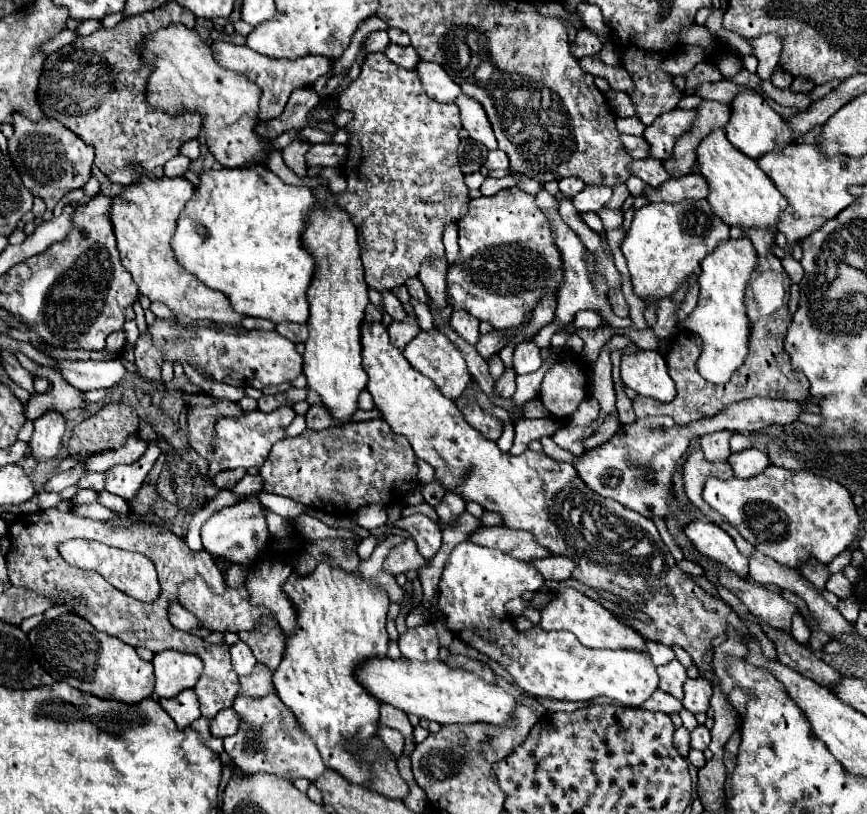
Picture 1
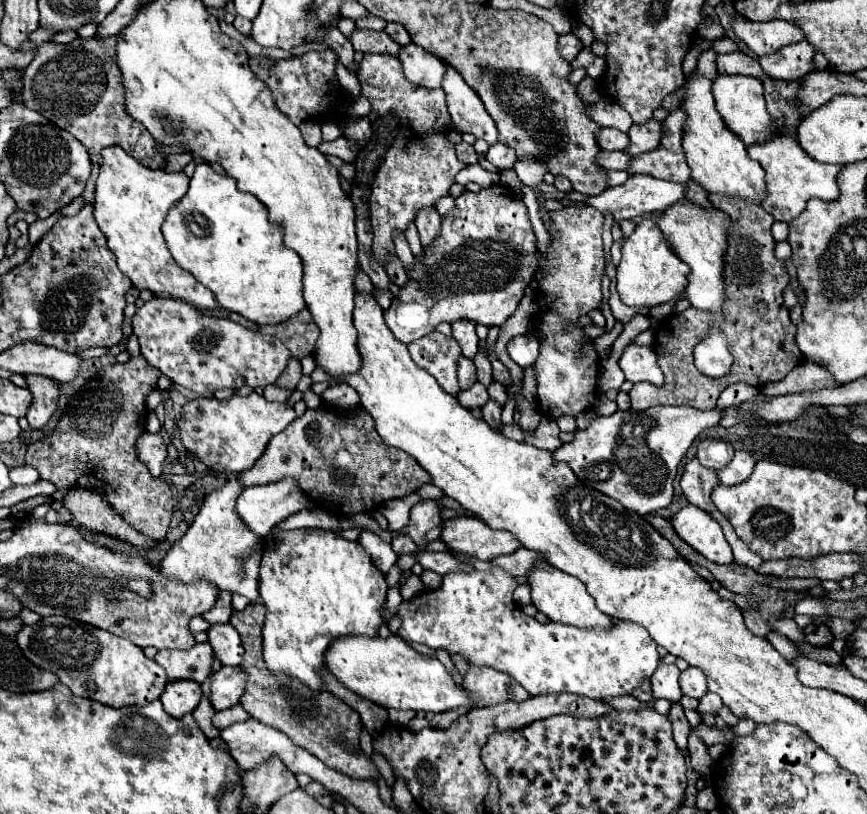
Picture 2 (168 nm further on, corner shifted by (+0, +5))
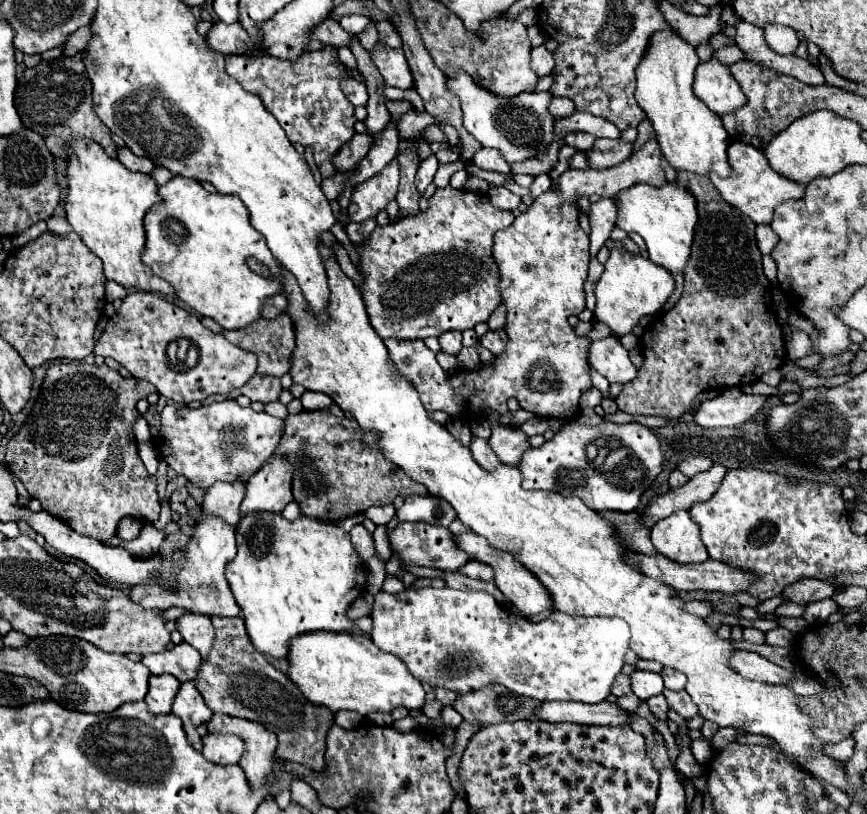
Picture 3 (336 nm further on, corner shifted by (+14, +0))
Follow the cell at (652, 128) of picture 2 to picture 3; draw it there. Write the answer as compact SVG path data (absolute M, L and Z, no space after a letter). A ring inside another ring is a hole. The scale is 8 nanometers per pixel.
M600 138L596 140L596 146L592 150L586 152L590 168L608 168L608 166L616 166L624 160L628 160L632 156L634 144L626 142L622 138L616 140L608 140L608 138Z

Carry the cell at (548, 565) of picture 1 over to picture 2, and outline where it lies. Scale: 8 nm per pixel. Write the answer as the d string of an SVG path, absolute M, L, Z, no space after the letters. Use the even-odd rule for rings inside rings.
M520 547L520 549L516 549L516 553L496 557L490 563L498 565L500 569L504 569L504 571L508 571L512 575L528 575L538 559L540 559L540 553L534 553L530 549Z

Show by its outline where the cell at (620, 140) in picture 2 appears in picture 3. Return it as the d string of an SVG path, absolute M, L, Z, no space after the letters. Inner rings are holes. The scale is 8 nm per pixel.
M572 132L572 134L566 136L566 144L576 148L576 150L582 150L582 152L590 150L594 146L594 142L596 142L596 138L592 134L584 134L584 132L580 132L580 134Z

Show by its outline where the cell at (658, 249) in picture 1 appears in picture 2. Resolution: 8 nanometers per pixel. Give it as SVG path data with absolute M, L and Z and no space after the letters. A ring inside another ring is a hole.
M646 215L644 221L634 229L634 233L622 245L622 259L618 265L616 279L618 279L620 301L628 307L662 305L666 301L678 299L688 285L686 275L690 273L690 267L670 251L656 221L658 217Z

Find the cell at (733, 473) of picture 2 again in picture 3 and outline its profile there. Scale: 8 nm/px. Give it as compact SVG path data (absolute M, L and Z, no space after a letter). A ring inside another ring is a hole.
M714 464L710 470L696 474L694 478L690 478L684 486L668 490L662 496L656 496L650 506L646 508L646 512L640 516L640 520L646 526L654 526L658 520L678 512L678 510L690 510L692 504L696 502L704 502L708 498L712 498L712 494L718 490L718 486L722 484L724 476L726 476L726 468L720 464Z

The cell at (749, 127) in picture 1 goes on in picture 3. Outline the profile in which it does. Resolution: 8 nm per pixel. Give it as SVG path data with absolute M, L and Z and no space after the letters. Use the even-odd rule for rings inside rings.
M716 58L696 68L694 94L718 116L736 112L746 104L746 96L738 82L728 74L728 66L720 64Z

